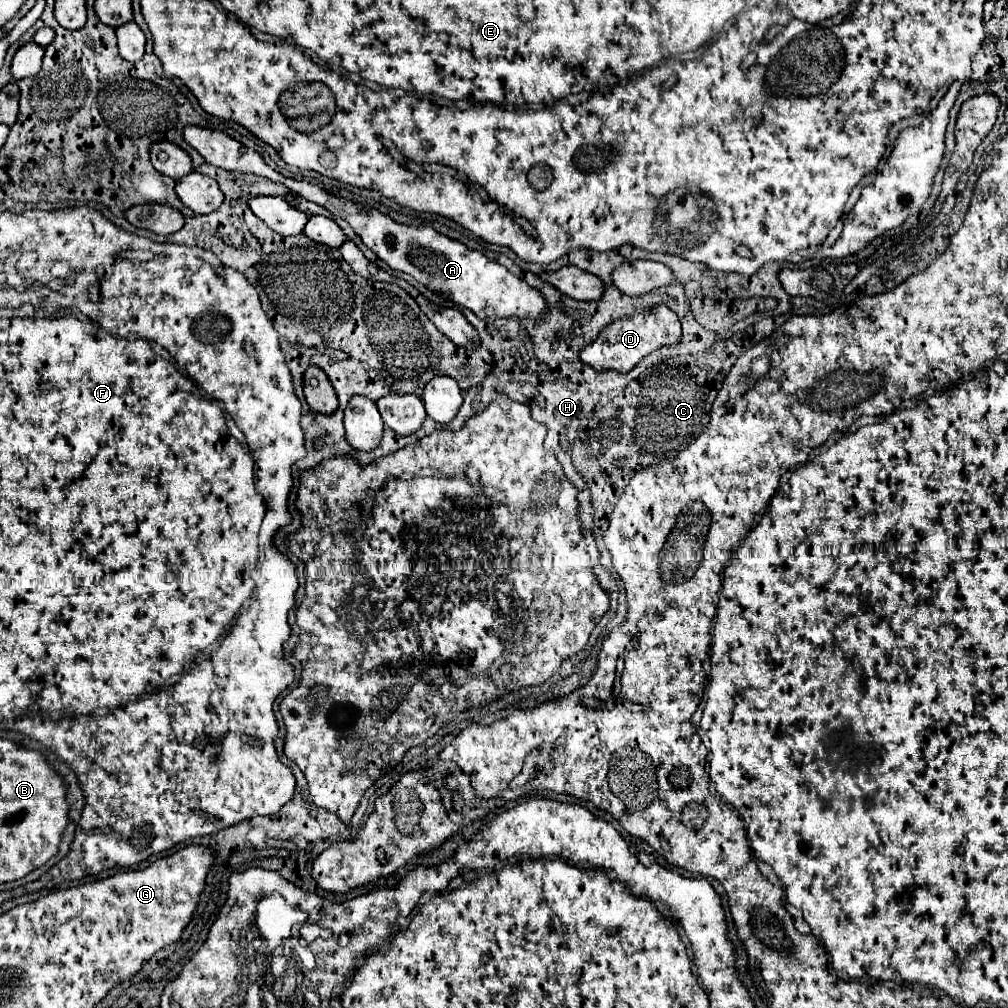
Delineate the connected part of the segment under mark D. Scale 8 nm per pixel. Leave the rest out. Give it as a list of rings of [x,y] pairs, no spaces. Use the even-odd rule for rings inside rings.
[[[653,307],[649,313],[633,315],[627,319],[619,319],[603,329],[599,337],[581,351],[581,361],[595,371],[617,371],[629,373],[643,357],[661,349],[661,347],[675,347],[681,341],[681,323],[677,315],[669,307]]]

